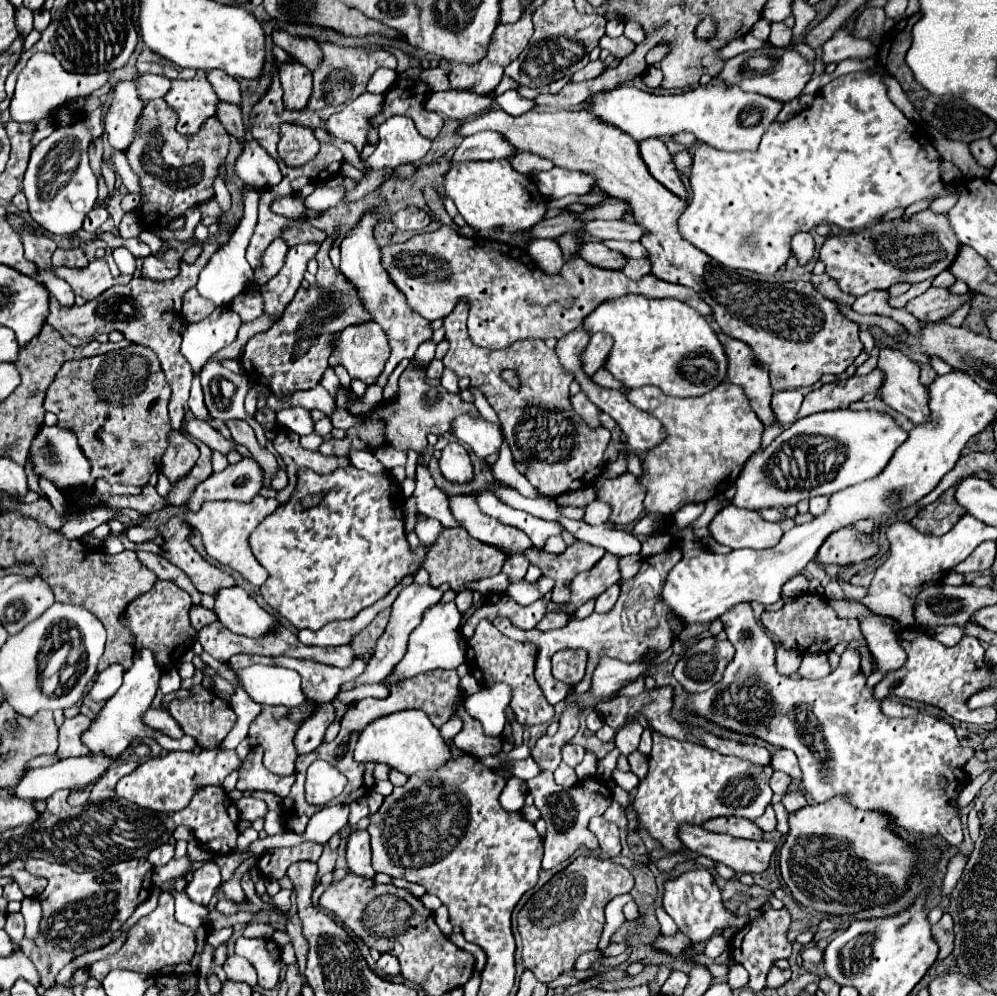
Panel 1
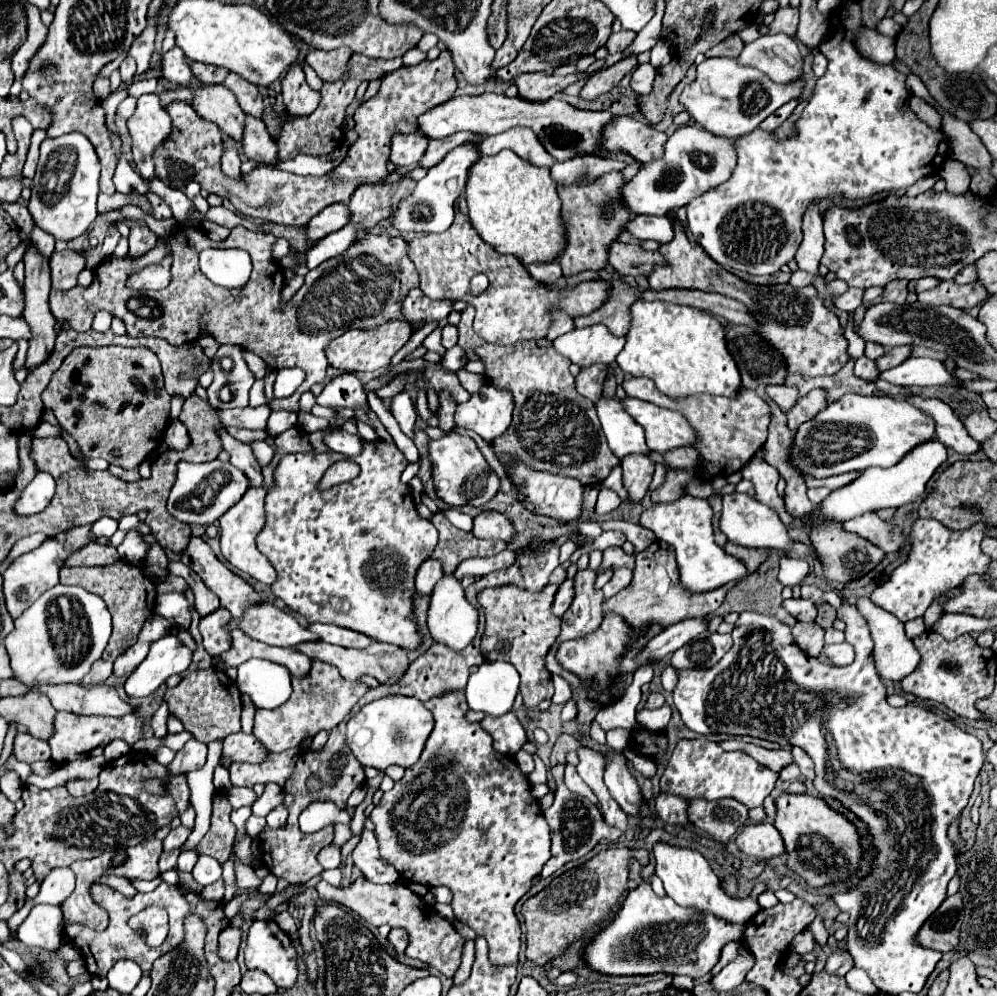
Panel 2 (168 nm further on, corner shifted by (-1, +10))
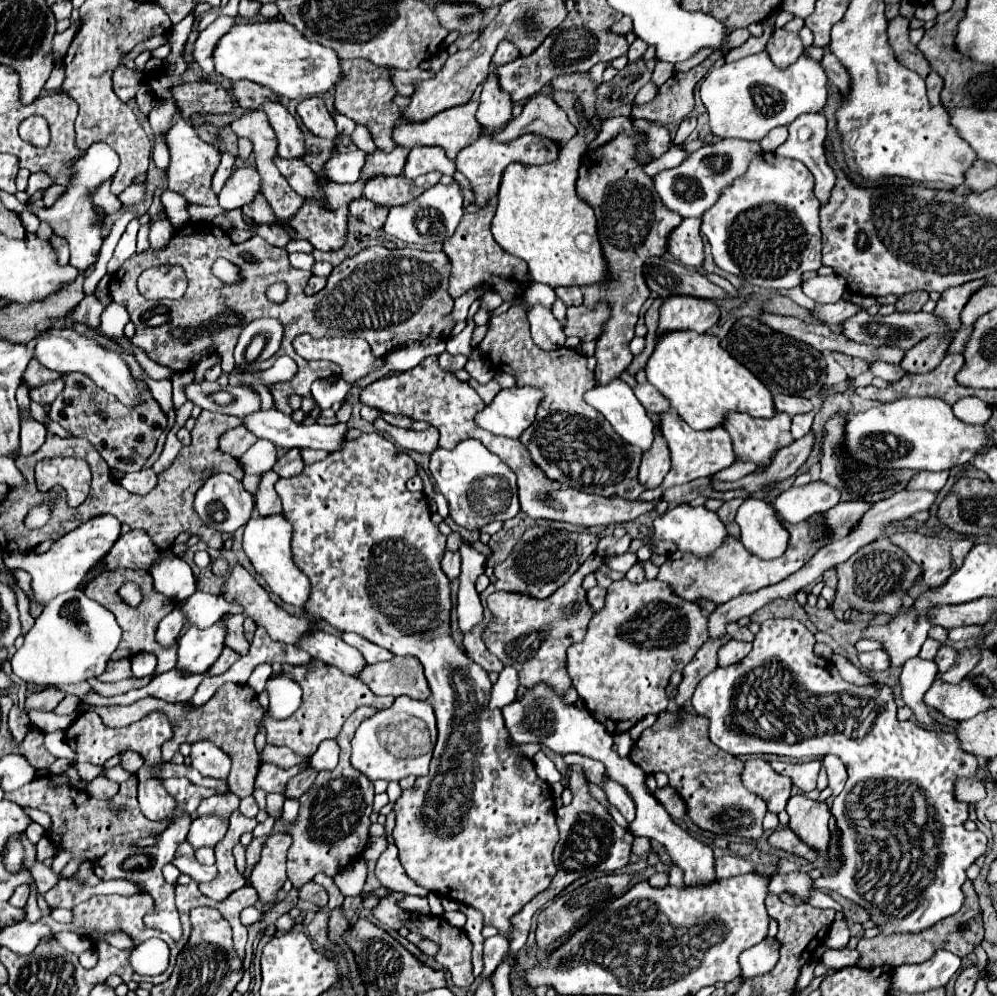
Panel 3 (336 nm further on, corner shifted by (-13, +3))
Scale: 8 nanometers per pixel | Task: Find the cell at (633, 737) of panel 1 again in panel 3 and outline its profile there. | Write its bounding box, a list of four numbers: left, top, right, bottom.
[675,635,731,707]

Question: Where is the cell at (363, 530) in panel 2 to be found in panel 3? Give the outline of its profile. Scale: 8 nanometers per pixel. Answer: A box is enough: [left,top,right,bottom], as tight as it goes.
[275,433,557,937]

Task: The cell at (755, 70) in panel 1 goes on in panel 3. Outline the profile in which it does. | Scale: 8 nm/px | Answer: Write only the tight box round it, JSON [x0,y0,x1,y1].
[767,29,805,69]

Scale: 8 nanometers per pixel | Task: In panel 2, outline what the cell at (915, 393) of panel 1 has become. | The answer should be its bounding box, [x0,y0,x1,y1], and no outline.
[909,396,981,456]

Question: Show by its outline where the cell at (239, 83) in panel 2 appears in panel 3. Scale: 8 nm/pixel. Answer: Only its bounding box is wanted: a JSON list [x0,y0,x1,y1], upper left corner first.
[261,101,305,159]

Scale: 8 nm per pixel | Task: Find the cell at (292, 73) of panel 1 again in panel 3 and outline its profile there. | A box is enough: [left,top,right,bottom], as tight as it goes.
[297,97,337,139]

